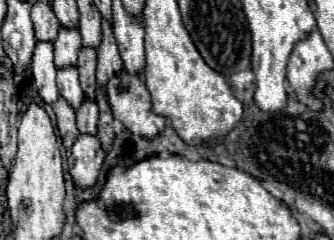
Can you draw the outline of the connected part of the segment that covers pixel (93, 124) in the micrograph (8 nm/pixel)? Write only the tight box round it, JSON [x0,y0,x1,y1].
[77,99,97,133]

